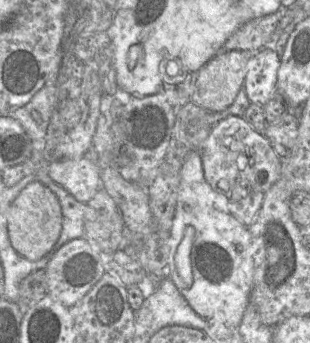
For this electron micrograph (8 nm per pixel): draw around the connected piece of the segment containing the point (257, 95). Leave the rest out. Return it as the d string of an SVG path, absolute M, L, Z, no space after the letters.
M261 48L248 61L243 89L251 103L264 106L278 91L280 55Z

